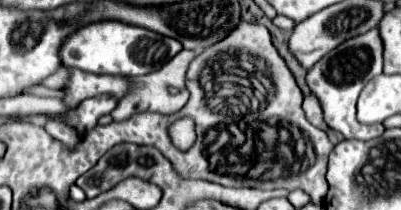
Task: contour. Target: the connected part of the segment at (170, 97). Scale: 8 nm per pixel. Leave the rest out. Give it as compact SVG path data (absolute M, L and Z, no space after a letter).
M182 50L168 64L164 64L160 70L156 70L152 74L146 74L142 78L130 78L134 82L132 92L118 102L118 106L114 108L114 112L110 116L116 122L122 122L122 120L132 118L136 112L160 112L160 114L174 114L174 112L178 112L188 102L188 96L190 96L190 92L186 92L188 90L186 88L186 72L188 72L190 62L196 56L198 56L196 50Z

